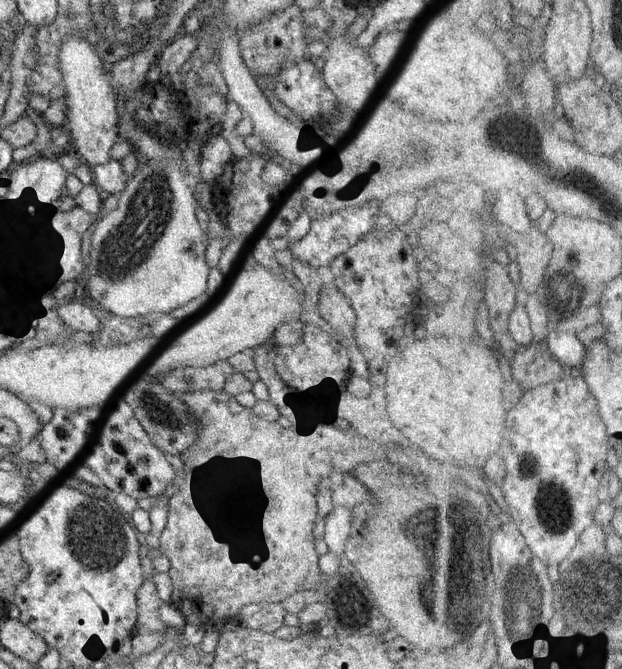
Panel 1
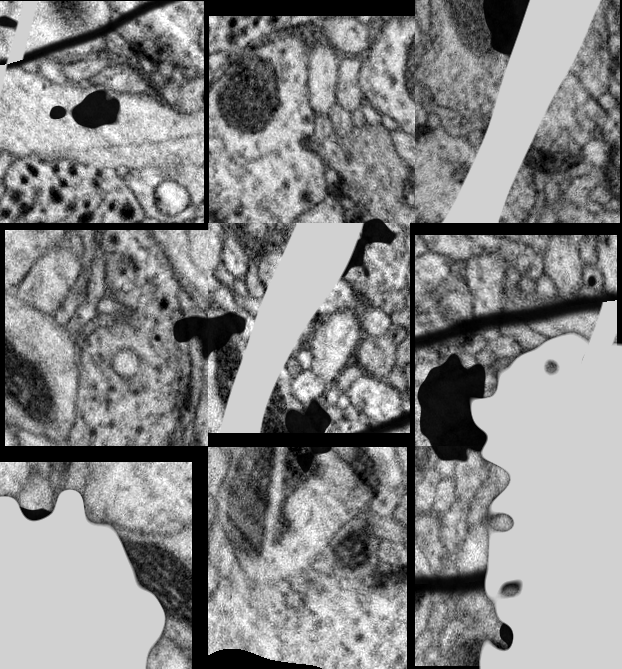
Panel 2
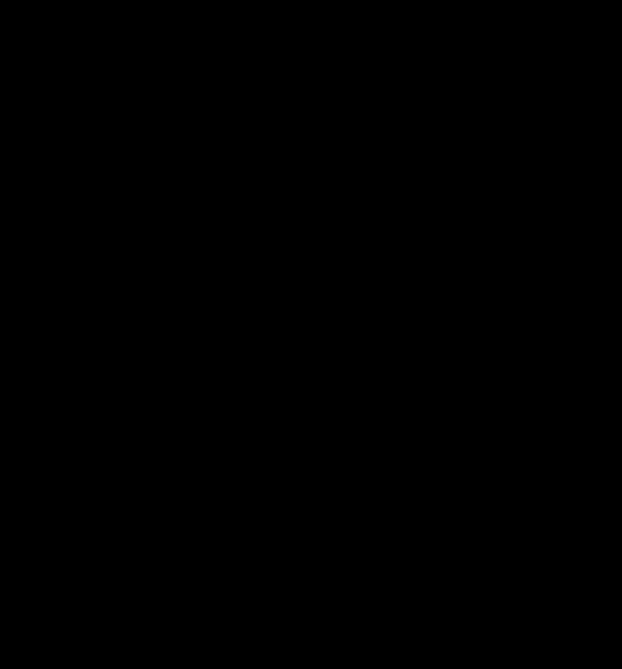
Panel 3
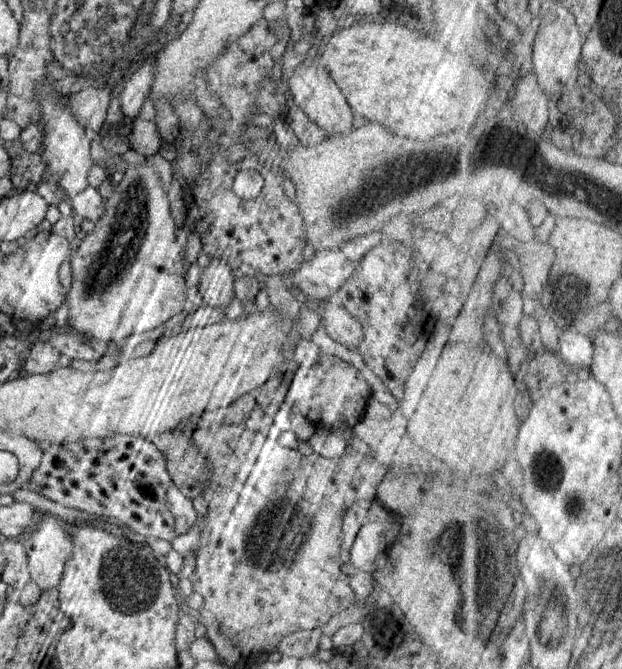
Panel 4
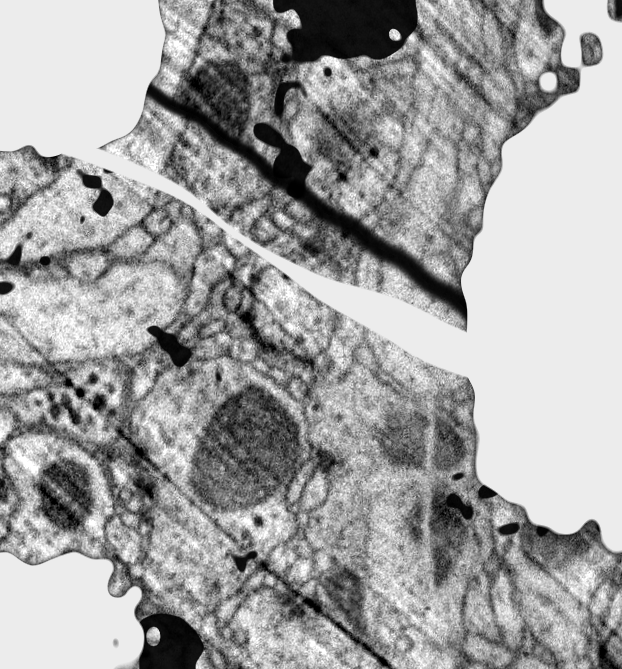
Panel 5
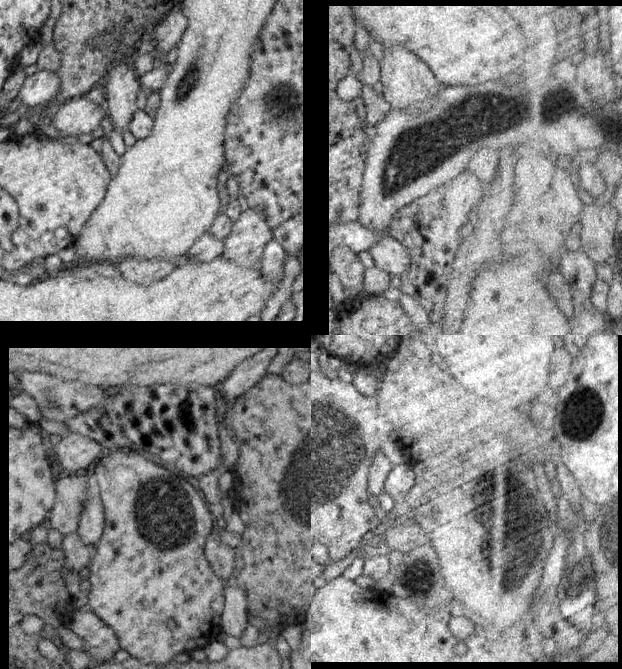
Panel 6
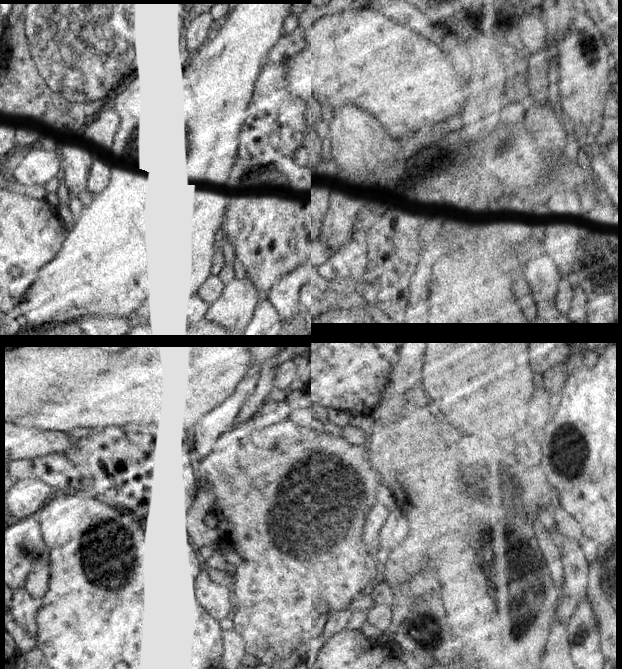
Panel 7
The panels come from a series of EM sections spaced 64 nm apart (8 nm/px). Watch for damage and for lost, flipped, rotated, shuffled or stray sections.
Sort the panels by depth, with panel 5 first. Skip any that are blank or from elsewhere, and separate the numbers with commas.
5, 7, 6, 2, 4, 1

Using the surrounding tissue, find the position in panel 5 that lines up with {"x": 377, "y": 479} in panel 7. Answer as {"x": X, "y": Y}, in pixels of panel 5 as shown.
{"x": 309, "y": 433}

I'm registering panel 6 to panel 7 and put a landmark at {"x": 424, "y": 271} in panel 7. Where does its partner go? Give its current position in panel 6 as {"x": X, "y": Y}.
{"x": 459, "y": 270}

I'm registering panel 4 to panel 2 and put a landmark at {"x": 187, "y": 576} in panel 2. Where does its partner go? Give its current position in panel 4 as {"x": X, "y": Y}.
{"x": 364, "y": 177}

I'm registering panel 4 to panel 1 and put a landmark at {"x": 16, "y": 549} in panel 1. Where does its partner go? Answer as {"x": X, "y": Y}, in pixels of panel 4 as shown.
{"x": 56, "y": 603}

